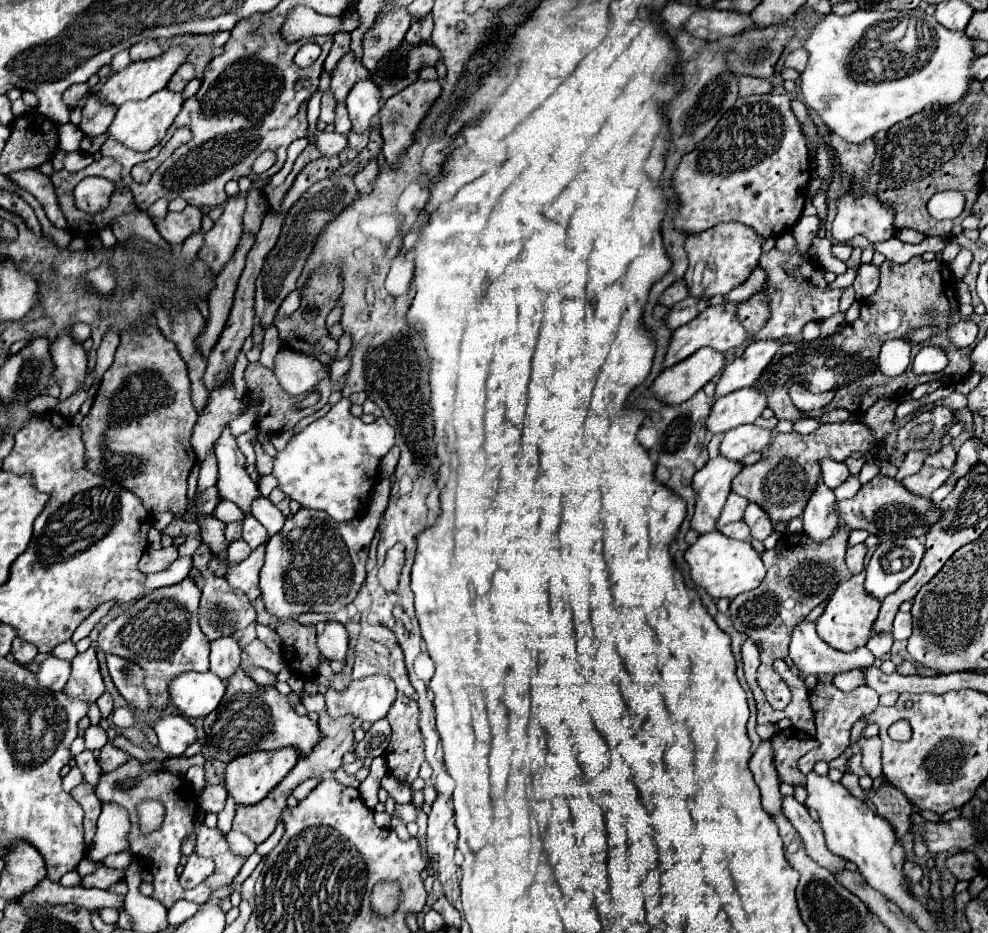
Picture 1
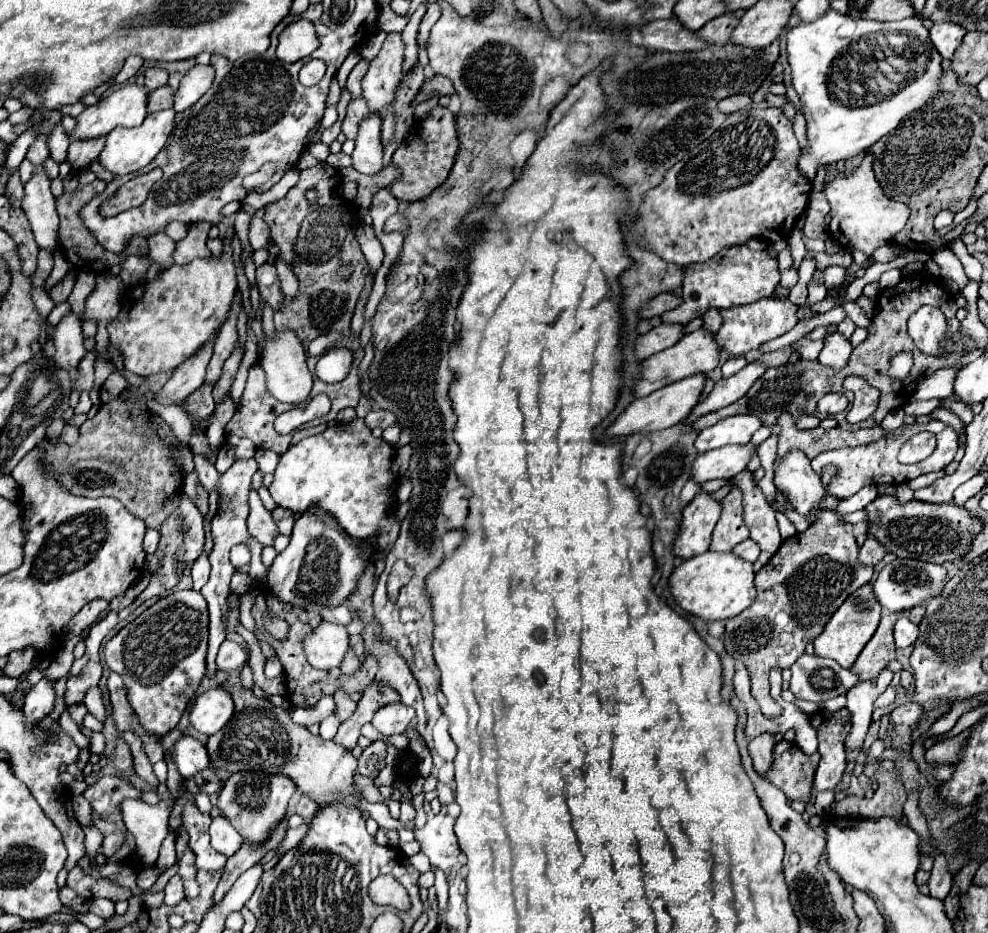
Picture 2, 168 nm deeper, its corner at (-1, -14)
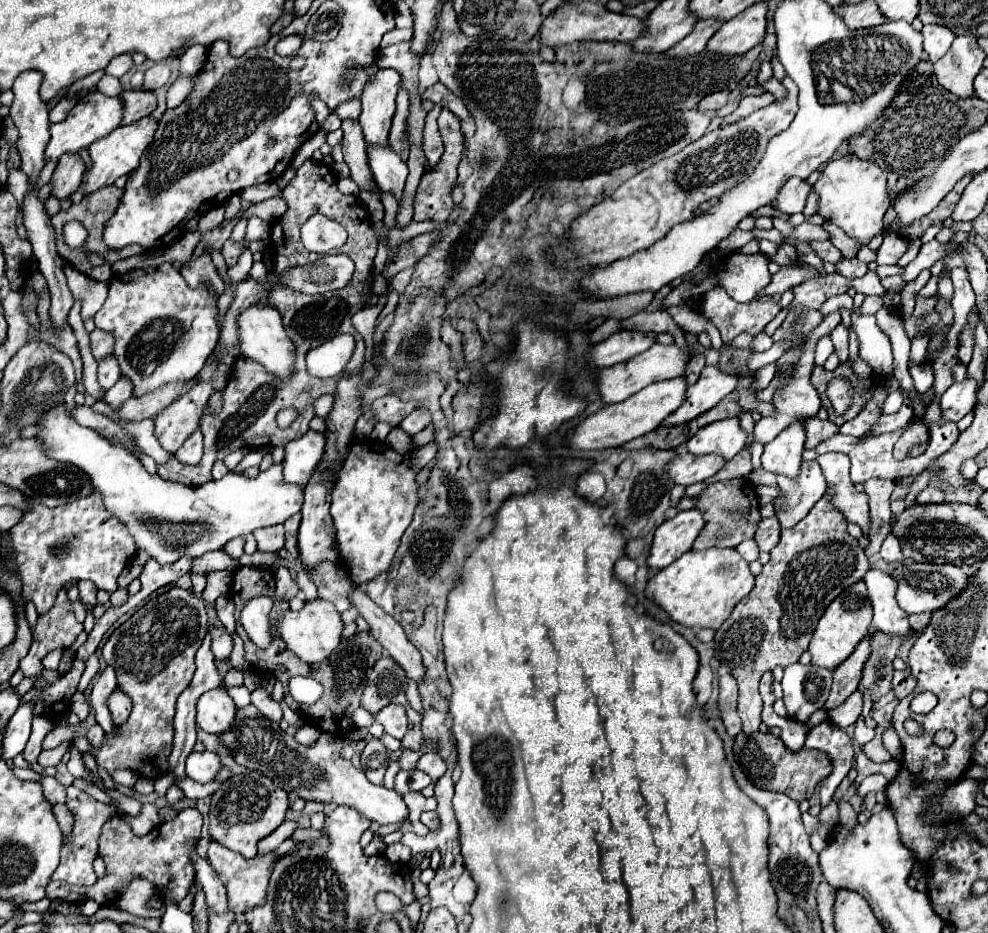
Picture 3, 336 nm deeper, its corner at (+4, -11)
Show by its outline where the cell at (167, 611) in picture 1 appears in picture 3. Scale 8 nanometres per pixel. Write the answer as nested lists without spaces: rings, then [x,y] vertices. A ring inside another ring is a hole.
[[[172,587],[150,599],[106,641],[102,657],[114,667],[118,689],[132,699],[132,713],[114,735],[106,735],[98,749],[96,763],[112,773],[128,767],[144,777],[156,779],[166,773],[166,759],[172,751],[174,709],[178,695],[194,675],[194,655],[208,631],[206,605],[192,591]]]

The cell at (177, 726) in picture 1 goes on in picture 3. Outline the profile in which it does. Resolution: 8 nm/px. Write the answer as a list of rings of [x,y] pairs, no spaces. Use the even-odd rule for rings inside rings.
[[[192,751],[186,759],[186,775],[198,783],[208,783],[220,771],[220,759],[212,751]]]

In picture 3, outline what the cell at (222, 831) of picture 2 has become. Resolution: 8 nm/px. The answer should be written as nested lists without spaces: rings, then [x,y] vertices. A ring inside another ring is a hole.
[[[212,839],[210,845],[208,845],[208,861],[216,869],[216,873],[220,875],[222,883],[226,885],[228,907],[234,913],[244,913],[246,909],[252,909],[252,907],[258,907],[258,905],[264,903],[266,885],[268,885],[268,879],[270,879],[270,871],[272,871],[272,865],[276,863],[274,853],[268,853],[262,859],[260,857],[256,857],[256,859],[244,859],[242,855],[230,851],[228,847],[222,847],[218,841]]]

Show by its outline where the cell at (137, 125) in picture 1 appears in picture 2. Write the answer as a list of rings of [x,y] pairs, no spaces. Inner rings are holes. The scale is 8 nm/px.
[[[163,110],[163,112],[153,112],[149,114],[141,126],[135,128],[115,128],[107,134],[107,142],[105,148],[99,154],[99,164],[109,170],[111,174],[129,174],[129,172],[137,172],[141,168],[145,168],[157,154],[159,150],[165,146],[167,136],[173,130],[173,118],[175,118],[175,110]]]

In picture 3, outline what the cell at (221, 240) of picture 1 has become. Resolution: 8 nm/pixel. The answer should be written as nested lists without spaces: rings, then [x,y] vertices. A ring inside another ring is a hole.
[[[162,263],[156,269],[146,267],[116,275],[94,323],[114,335],[114,357],[122,375],[132,379],[134,395],[140,397],[164,383],[188,381],[198,375],[218,343],[218,297],[206,281],[192,291],[170,263]]]

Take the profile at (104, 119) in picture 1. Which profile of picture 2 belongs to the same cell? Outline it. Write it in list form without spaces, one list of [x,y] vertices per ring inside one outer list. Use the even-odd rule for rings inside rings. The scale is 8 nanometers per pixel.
[[[93,138],[87,142],[71,142],[69,152],[67,152],[67,162],[71,164],[73,170],[83,170],[87,168],[93,160],[97,160],[97,156],[101,154],[105,146],[105,138]]]

